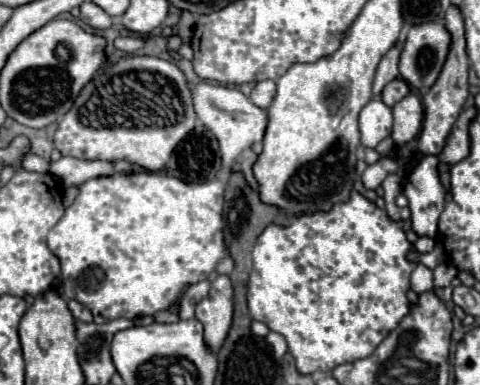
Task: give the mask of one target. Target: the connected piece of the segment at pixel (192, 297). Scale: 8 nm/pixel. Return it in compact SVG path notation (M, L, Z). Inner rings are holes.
M204 280L204 282L192 284L192 286L182 294L182 298L180 298L180 302L178 302L178 314L180 314L182 320L194 318L194 308L196 308L196 304L208 294L208 290L210 290L210 282Z

